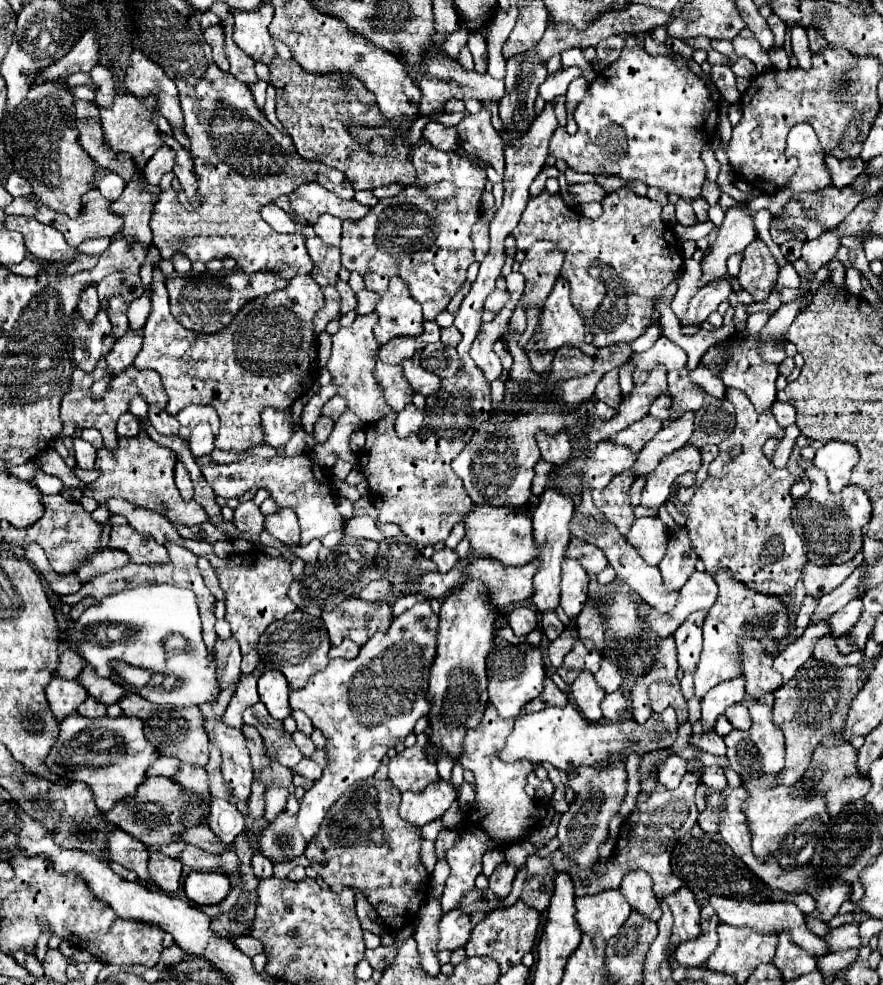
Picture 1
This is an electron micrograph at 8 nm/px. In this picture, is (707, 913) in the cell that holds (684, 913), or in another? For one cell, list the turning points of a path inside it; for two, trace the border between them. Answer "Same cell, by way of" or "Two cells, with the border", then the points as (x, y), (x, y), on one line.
Two cells, with the border (671, 954), (681, 942), (694, 940), (699, 936), (700, 909)

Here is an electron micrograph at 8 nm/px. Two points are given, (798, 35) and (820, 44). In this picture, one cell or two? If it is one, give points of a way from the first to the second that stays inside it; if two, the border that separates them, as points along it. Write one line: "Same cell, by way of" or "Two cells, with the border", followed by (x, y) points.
Two cells, with the border (806, 29), (809, 41), (809, 48), (812, 52), (812, 55)

